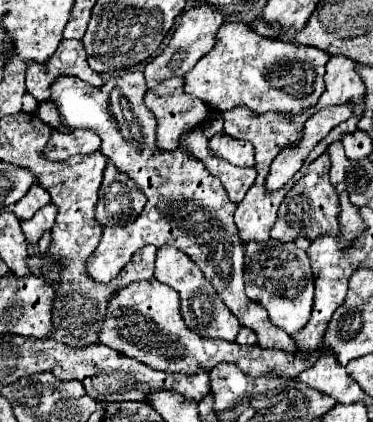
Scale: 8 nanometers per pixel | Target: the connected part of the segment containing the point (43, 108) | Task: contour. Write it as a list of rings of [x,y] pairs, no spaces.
[[[52,101],[39,103],[35,114],[51,128],[61,129],[64,133],[71,133],[72,130],[67,129],[60,120],[59,112],[56,105]]]

